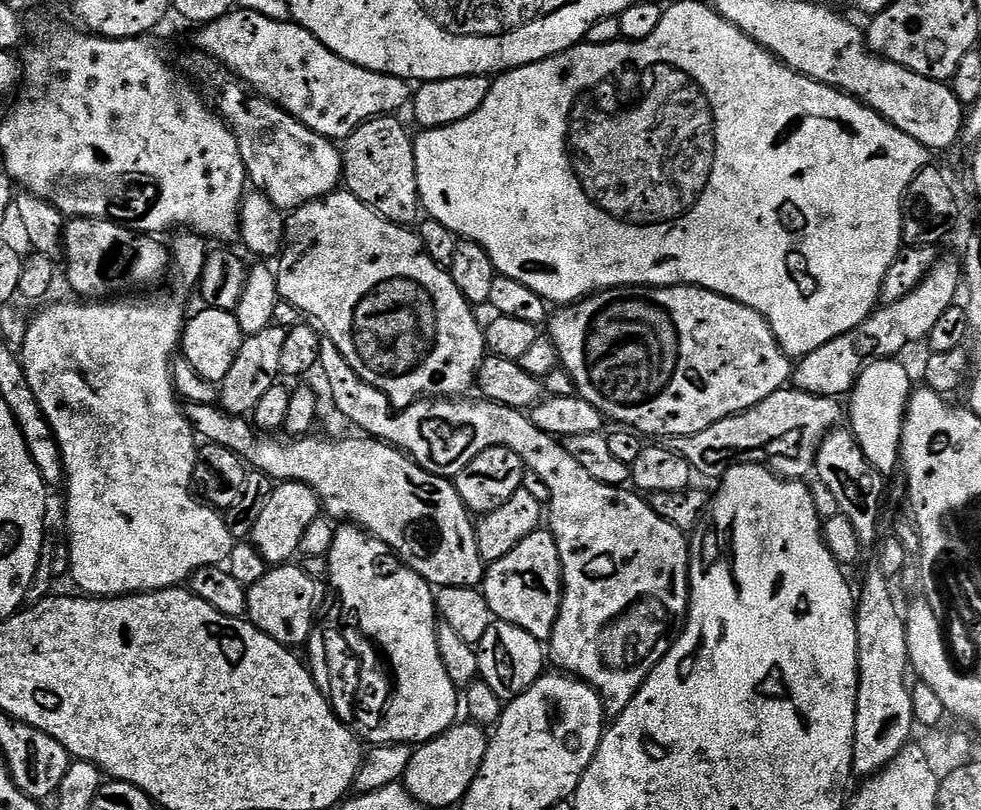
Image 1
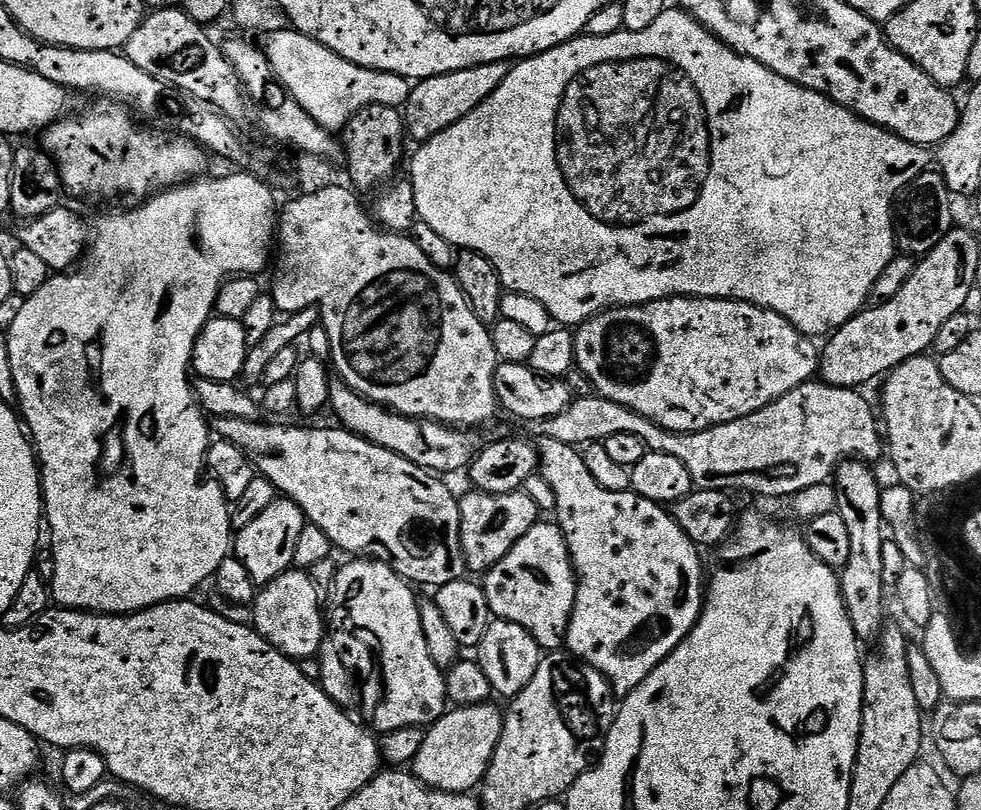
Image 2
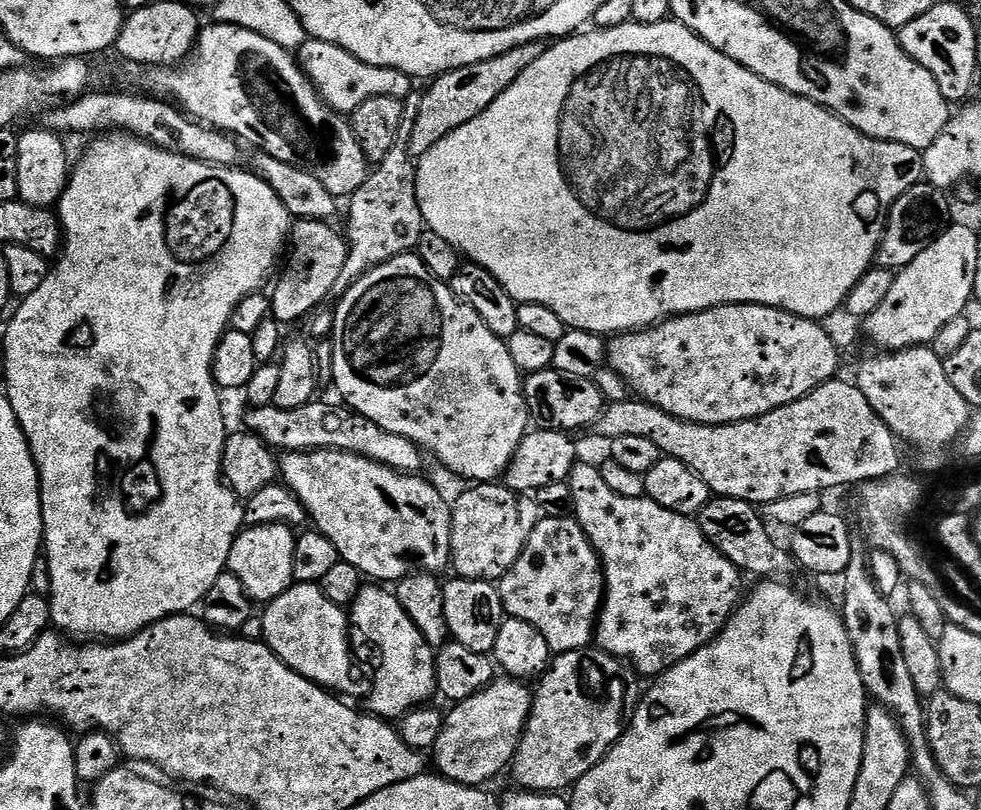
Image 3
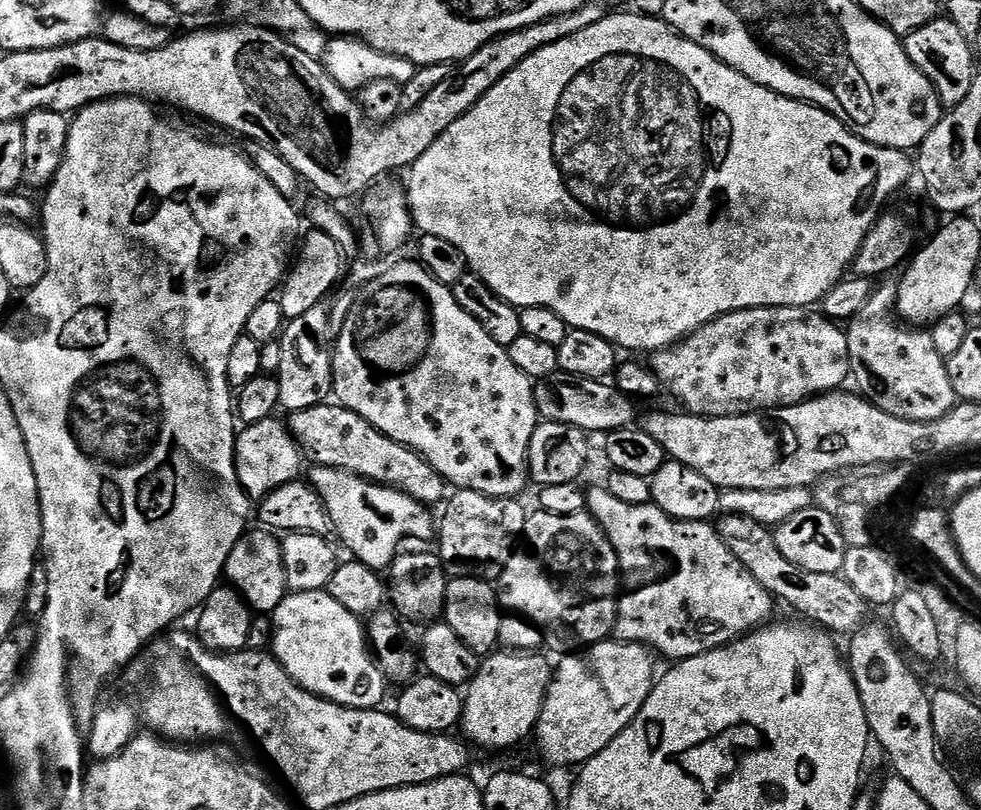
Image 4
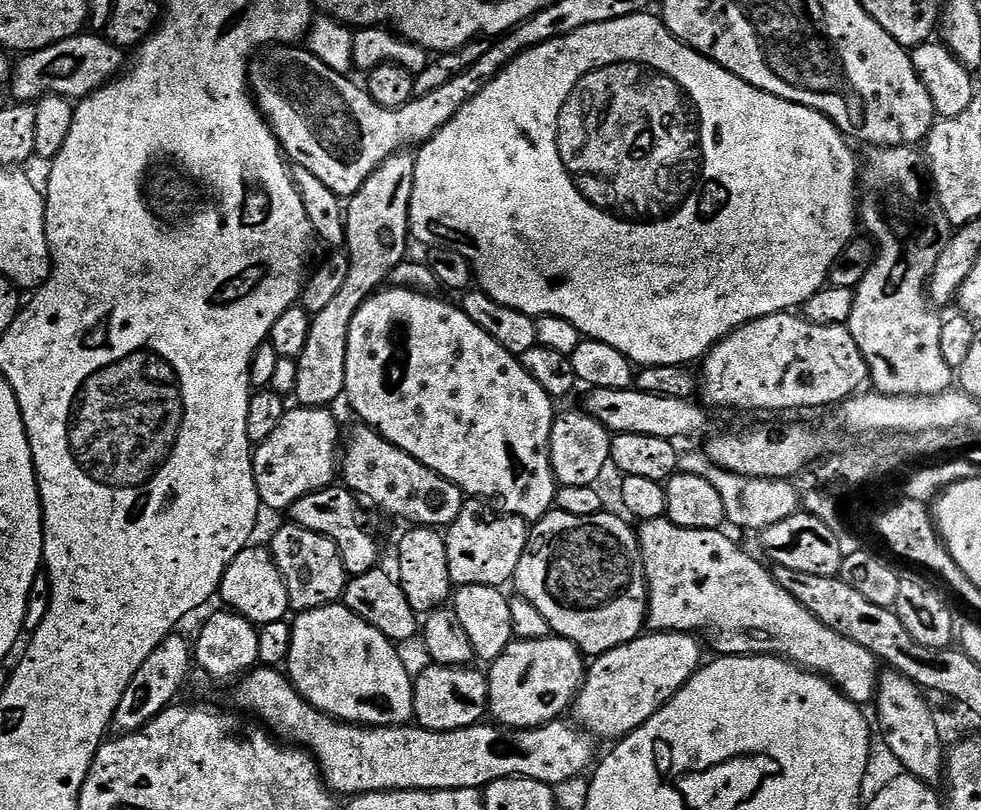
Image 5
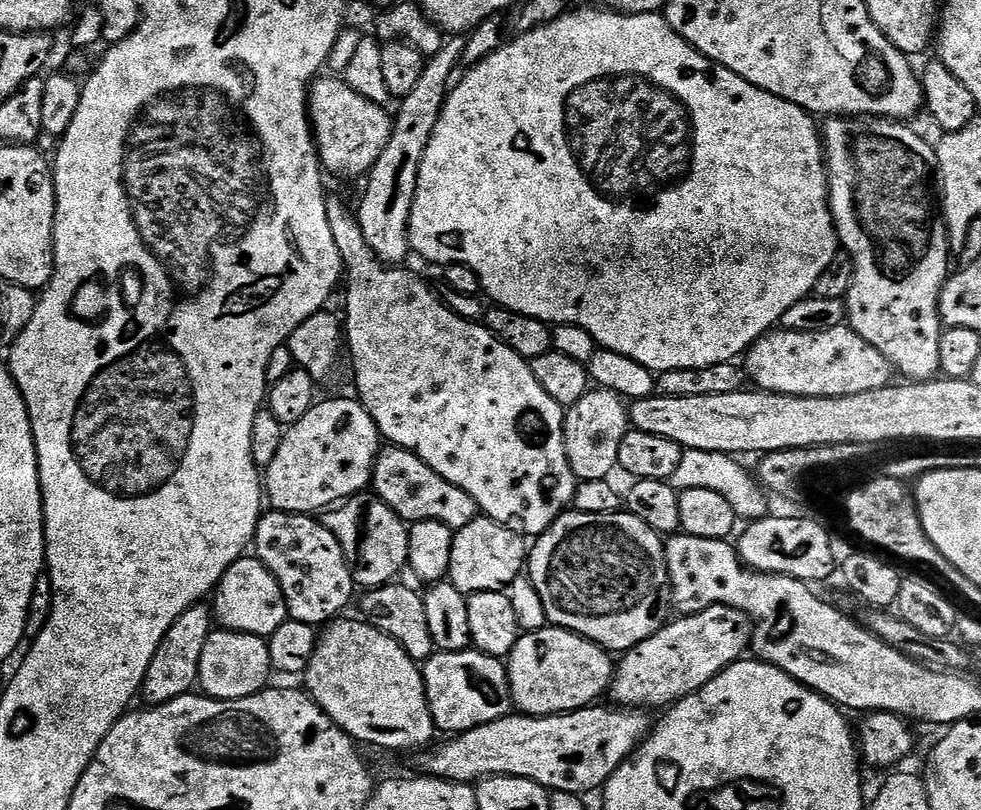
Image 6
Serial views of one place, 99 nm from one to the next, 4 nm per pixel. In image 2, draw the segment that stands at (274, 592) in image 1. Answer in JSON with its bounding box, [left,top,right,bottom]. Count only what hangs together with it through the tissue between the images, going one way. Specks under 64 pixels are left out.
[251,570,326,662]

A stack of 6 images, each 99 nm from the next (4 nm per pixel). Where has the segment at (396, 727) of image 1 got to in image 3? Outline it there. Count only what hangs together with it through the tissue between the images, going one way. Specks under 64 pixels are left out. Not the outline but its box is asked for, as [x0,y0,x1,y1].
[350,582,437,722]

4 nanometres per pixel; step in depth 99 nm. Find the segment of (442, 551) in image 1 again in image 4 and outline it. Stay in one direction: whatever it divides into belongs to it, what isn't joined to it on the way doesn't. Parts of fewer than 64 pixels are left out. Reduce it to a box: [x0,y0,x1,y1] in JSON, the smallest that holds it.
[308,465,438,572]

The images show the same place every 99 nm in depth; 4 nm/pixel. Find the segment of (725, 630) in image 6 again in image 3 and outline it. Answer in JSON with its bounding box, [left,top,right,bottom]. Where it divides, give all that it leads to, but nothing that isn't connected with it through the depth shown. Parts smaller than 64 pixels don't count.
[510,646,629,793]

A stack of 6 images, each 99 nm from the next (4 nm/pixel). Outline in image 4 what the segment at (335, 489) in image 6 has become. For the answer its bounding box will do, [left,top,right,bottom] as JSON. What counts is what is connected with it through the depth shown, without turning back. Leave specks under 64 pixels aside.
[236,418,305,502]

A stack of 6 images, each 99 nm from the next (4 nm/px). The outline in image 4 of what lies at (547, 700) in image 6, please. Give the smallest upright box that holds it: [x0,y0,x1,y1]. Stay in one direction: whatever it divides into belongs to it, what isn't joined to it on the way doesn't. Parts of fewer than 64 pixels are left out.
[462,650,554,748]

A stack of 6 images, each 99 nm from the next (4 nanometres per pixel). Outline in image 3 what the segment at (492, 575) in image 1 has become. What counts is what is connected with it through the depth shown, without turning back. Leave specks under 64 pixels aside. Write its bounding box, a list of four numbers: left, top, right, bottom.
[498,516,604,654]

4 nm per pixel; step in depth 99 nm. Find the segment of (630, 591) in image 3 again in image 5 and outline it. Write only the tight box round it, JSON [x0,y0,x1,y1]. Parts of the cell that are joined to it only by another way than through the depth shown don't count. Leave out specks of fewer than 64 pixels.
[639,518,878,705]

